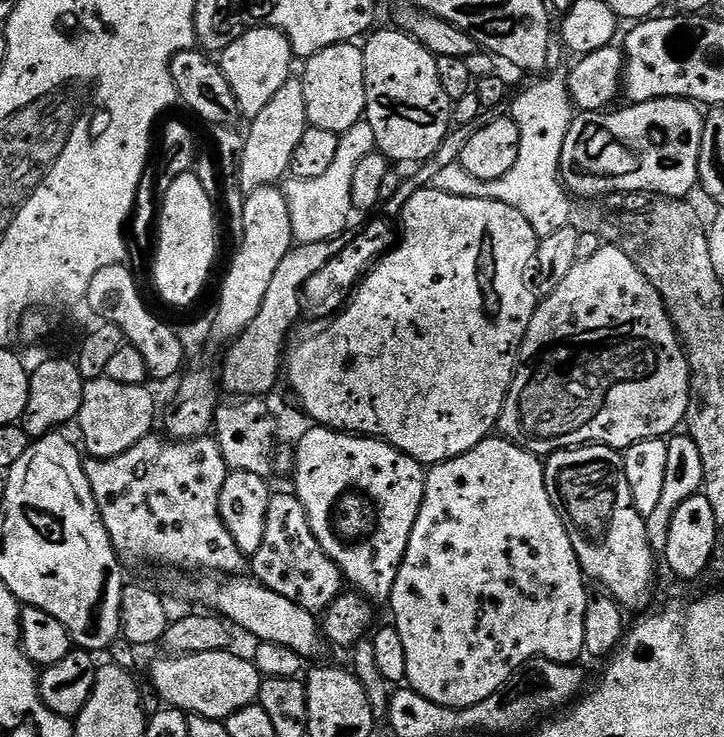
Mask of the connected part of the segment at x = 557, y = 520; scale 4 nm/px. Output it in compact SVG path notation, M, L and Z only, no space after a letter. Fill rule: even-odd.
M489 438L482 441L474 450L462 454L453 460L431 465L427 469L424 482L424 501L418 510L418 518L412 527L410 542L406 546L406 554L402 566L398 570L398 578L394 582L394 590L390 607L394 626L398 634L402 634L402 647L406 650L407 683L422 698L430 698L430 702L438 702L438 706L447 708L472 708L478 702L493 696L525 662L543 658L557 660L560 664L576 664L579 656L585 655L584 631L586 630L586 594L589 585L586 583L584 571L580 569L578 558L574 554L574 546L570 546L570 534L554 506L550 502L550 494L544 481L545 461L535 452L526 451L515 440Z

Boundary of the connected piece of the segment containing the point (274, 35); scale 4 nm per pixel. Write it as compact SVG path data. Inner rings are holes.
M252 26L249 32L242 33L225 46L224 53L218 56L218 63L222 74L226 74L226 82L230 82L230 90L234 90L238 98L241 117L251 118L262 114L270 98L274 98L293 75L294 57L290 42L276 28Z

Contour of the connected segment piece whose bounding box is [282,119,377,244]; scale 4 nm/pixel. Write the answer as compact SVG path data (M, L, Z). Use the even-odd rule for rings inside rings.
M367 119L359 120L350 130L346 130L338 142L338 154L334 163L319 178L288 178L283 181L282 191L290 210L292 239L299 243L330 241L349 227L348 219L354 216L352 207L352 186L354 169L358 162L377 151L374 130L370 130Z

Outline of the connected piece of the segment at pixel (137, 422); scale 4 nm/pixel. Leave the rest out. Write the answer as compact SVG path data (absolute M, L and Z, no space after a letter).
M107 378L90 380L85 383L82 394L82 410L78 417L80 436L84 439L82 448L89 457L108 459L122 454L134 446L134 442L142 442L153 431L152 423L157 423L158 408L152 397L151 387L122 386L122 382L114 382Z

